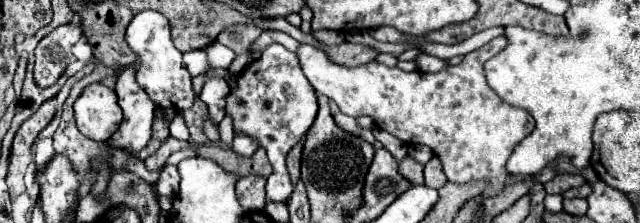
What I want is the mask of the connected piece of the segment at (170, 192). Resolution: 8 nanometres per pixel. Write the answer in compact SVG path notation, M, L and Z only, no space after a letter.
M166 165L157 182L157 191L160 196L172 197L179 191L180 175L177 166Z

